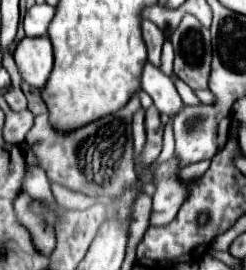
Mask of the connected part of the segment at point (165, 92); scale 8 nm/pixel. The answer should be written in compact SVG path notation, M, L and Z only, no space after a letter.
M152 63L144 65L142 71L142 89L154 99L154 105L158 107L160 113L166 115L176 115L182 109L182 99L172 83L170 77L166 77L158 67L154 67Z

